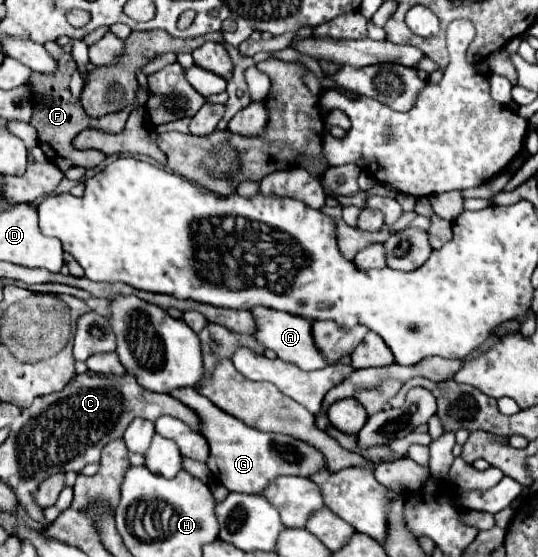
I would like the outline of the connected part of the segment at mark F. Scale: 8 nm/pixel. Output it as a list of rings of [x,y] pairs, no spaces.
[[[54,41],[48,43],[48,53],[58,61],[58,71],[54,75],[44,75],[44,73],[32,73],[30,77],[30,85],[34,87],[34,93],[36,93],[36,111],[34,111],[34,117],[30,121],[32,127],[36,127],[38,131],[38,141],[40,141],[40,147],[42,151],[46,153],[48,161],[52,161],[62,173],[66,173],[68,169],[76,167],[76,165],[82,165],[86,169],[94,169],[98,167],[106,155],[102,151],[78,151],[72,147],[72,139],[84,131],[84,129],[100,129],[100,131],[106,131],[106,133],[120,133],[126,125],[126,119],[130,115],[130,109],[124,109],[120,113],[110,113],[110,115],[104,115],[100,119],[92,119],[84,113],[84,107],[80,105],[80,101],[76,97],[72,97],[68,85],[70,85],[70,79],[72,79],[72,73],[76,71],[76,63],[74,59],[62,49],[58,47]]]

